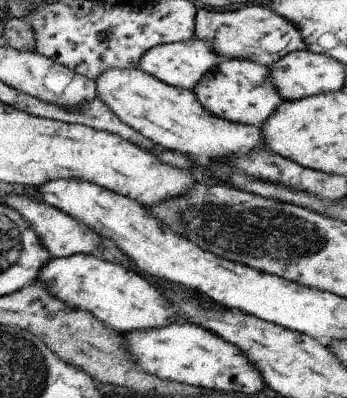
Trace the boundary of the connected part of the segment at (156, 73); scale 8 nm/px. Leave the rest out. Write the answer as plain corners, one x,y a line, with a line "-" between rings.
193,37
183,42
172,44
161,44
152,47
142,55
139,68
145,73
160,79
173,87
193,90
197,82
205,75
211,73
212,69
219,65
226,57
216,54
209,42
198,40

